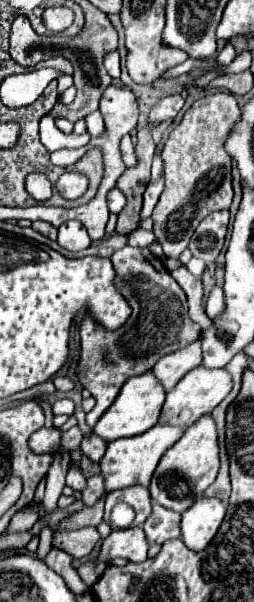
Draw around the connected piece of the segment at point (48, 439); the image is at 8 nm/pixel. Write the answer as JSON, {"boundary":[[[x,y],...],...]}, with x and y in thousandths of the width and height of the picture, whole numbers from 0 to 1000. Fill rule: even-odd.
{"boundary":[[[157,711],[118,724],[110,738],[142,754],[213,754],[236,741],[236,718],[220,711]]]}

